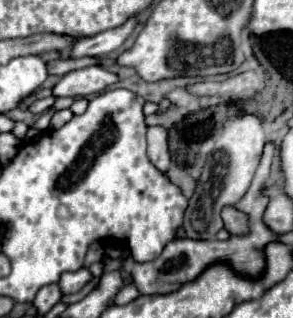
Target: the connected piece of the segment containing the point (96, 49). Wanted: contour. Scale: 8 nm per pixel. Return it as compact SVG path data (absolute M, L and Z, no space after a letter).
M130 18L122 28L114 28L110 32L100 32L94 38L80 40L72 46L70 58L82 58L82 56L104 56L116 48L122 46L122 42L128 38L128 34L134 30L136 18Z

